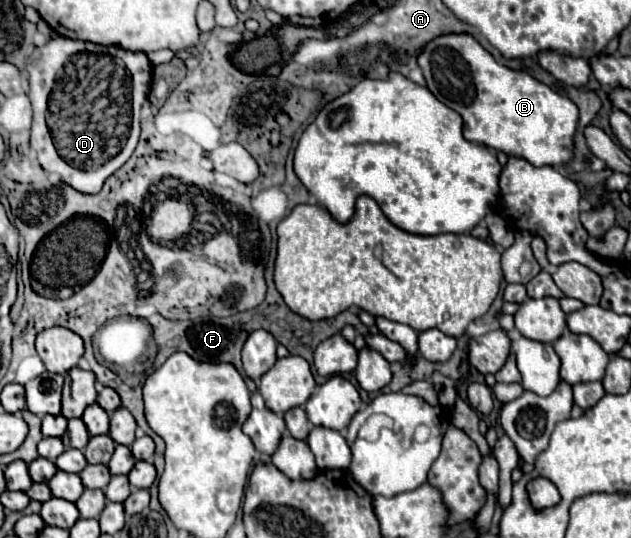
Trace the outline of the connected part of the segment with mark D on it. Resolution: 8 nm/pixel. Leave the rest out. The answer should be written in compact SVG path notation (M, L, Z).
M55 38L49 40L45 46L35 48L33 54L27 58L25 66L29 74L29 98L33 104L33 128L31 128L31 148L37 152L37 160L45 172L55 172L61 176L65 184L75 188L77 192L83 194L97 194L109 174L115 174L133 154L137 142L139 142L139 128L131 128L133 124L133 108L131 104L139 101L141 105L145 102L151 88L151 64L149 58L143 52L127 52L123 48L115 46L99 46L83 40L71 40L71 38Z

